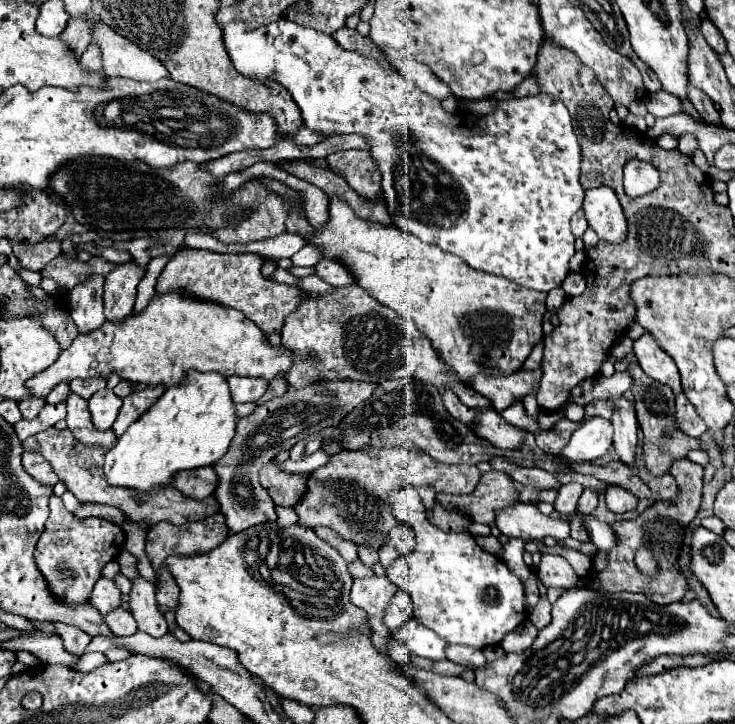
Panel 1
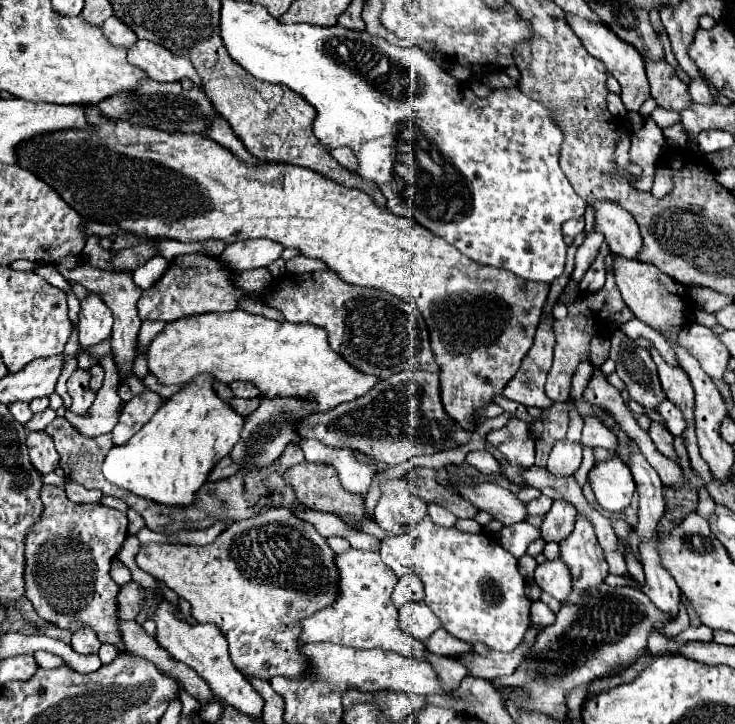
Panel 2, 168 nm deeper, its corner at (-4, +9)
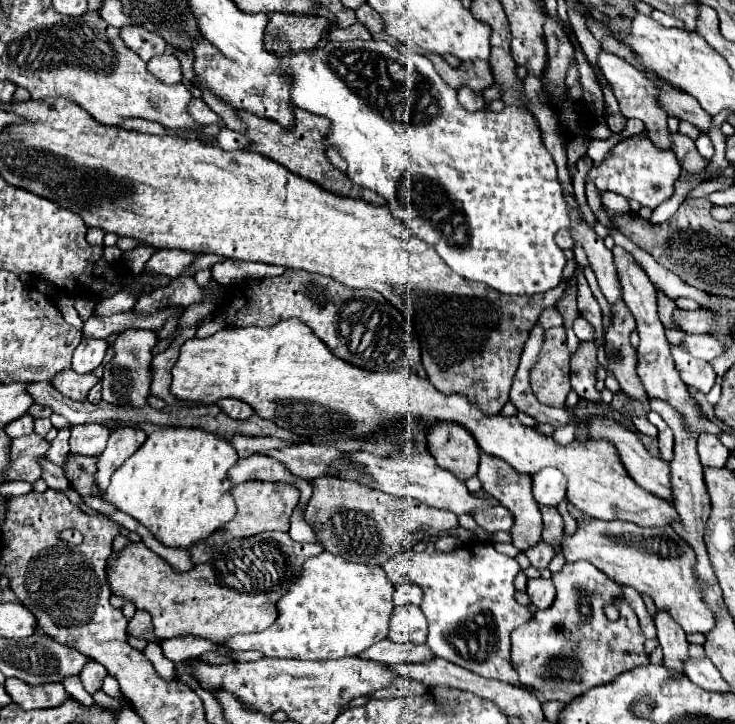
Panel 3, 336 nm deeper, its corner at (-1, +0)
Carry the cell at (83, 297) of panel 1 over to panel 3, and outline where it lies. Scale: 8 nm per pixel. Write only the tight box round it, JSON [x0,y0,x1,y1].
[72,339,108,373]

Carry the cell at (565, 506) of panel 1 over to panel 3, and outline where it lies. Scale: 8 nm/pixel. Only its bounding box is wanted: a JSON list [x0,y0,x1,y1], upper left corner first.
[524,541,556,569]

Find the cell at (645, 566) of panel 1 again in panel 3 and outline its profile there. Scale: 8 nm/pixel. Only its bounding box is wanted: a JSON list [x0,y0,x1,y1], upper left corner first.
[656,611,688,673]

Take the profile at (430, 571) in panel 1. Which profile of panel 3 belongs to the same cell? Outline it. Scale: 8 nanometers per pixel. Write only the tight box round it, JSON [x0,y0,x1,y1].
[382,541,532,683]

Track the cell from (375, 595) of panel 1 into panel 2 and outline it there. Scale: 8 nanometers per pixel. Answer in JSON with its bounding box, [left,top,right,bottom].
[299,548,427,662]

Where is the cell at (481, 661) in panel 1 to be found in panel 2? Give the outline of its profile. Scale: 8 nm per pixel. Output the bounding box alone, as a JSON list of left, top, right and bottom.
[423,628,473,658]

